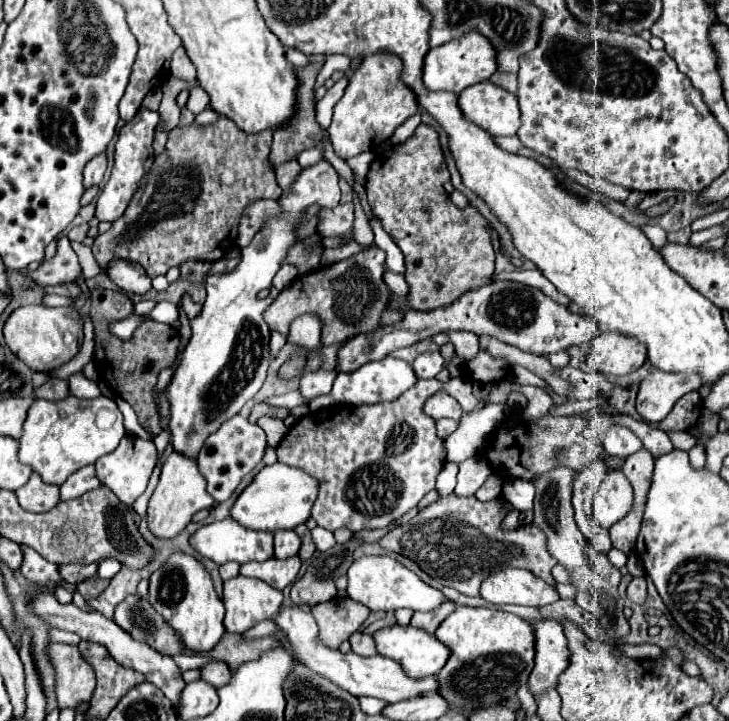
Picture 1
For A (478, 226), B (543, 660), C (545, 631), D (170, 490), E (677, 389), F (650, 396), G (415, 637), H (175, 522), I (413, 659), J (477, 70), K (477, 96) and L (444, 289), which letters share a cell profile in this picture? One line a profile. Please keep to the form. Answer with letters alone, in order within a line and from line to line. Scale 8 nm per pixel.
A L
B C
D H
E F
G I
J
K

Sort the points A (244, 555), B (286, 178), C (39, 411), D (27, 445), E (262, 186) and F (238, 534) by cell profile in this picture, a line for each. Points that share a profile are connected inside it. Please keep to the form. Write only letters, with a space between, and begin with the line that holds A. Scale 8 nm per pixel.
A F
B
C D
E

